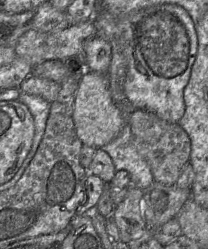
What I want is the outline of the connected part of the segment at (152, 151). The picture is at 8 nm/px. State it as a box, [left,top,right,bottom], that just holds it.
[126,109,191,186]

